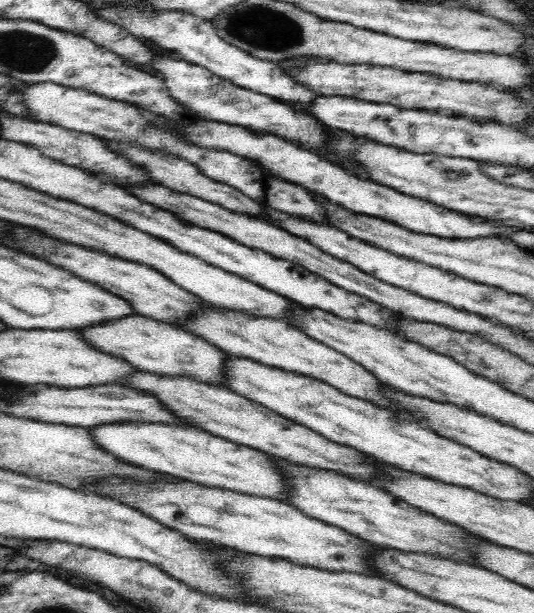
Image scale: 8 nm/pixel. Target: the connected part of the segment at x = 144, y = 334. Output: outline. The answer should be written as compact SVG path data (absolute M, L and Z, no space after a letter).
M136 313L135 316L127 316L123 320L113 320L101 326L85 328L79 333L93 347L125 359L143 373L157 375L157 377L189 379L219 389L230 389L228 376L226 376L228 354L187 329L163 324Z

